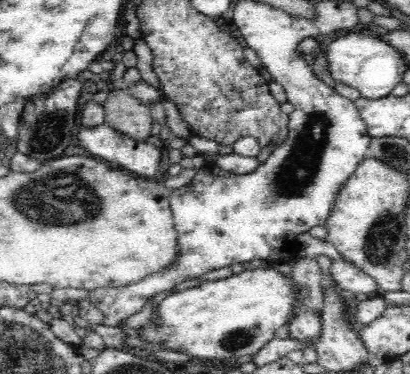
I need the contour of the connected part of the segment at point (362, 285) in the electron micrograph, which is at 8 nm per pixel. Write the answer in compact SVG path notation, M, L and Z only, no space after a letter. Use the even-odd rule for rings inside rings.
M333 260L330 265L333 280L341 289L352 291L357 298L374 297L381 294L377 280L365 271L343 260Z

